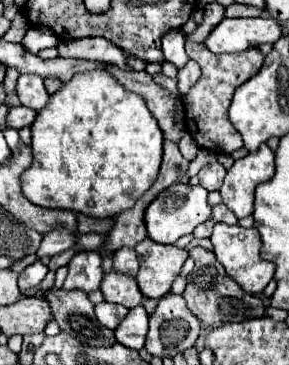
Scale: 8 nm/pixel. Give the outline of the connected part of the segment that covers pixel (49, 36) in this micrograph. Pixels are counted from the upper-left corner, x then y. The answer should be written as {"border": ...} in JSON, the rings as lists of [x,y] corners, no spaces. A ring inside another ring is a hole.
{"border":[[[32,25],[26,33],[26,37],[22,39],[22,43],[26,45],[26,49],[32,49],[32,53],[38,53],[40,49],[46,47],[56,47],[58,45],[58,37],[44,25]]]}

